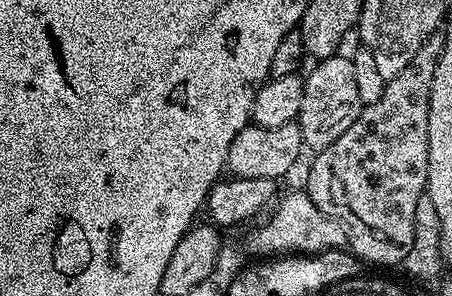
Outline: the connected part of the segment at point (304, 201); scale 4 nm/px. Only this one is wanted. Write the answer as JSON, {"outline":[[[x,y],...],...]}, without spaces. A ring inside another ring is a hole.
{"outline":[[[289,191],[279,197],[276,213],[248,240],[256,258],[287,257],[289,254],[319,254],[328,249],[343,249],[348,234],[343,224],[322,211],[307,191]],[[284,196],[284,197],[283,197]],[[280,204],[280,205],[279,205]]]}

